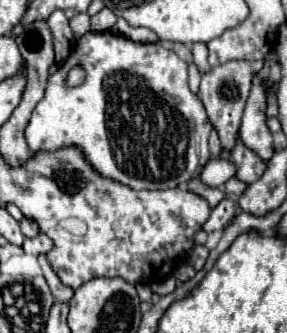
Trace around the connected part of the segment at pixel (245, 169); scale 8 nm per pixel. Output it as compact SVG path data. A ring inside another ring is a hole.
M237 140L237 146L231 152L221 152L221 158L227 158L237 166L237 178L245 184L259 180L267 168L267 164L249 148L245 148L241 140Z

